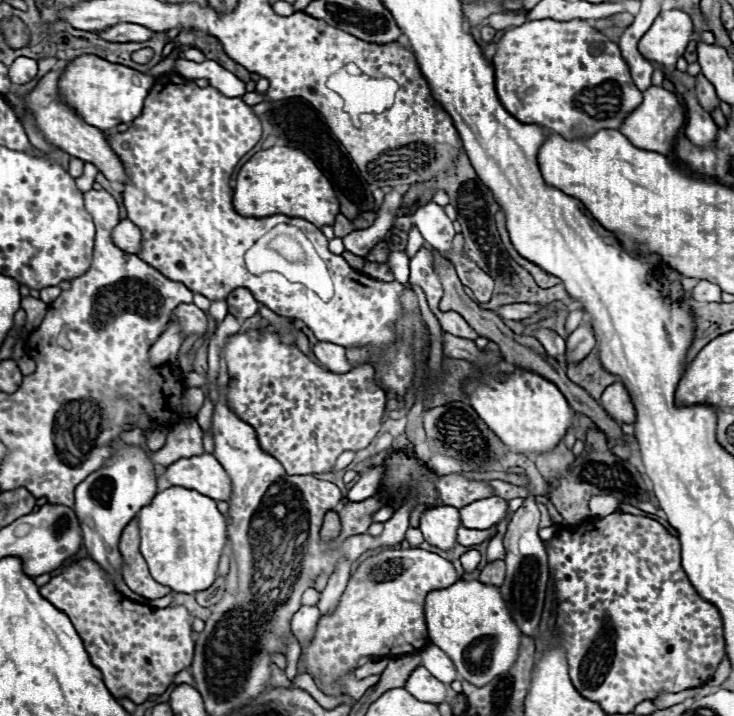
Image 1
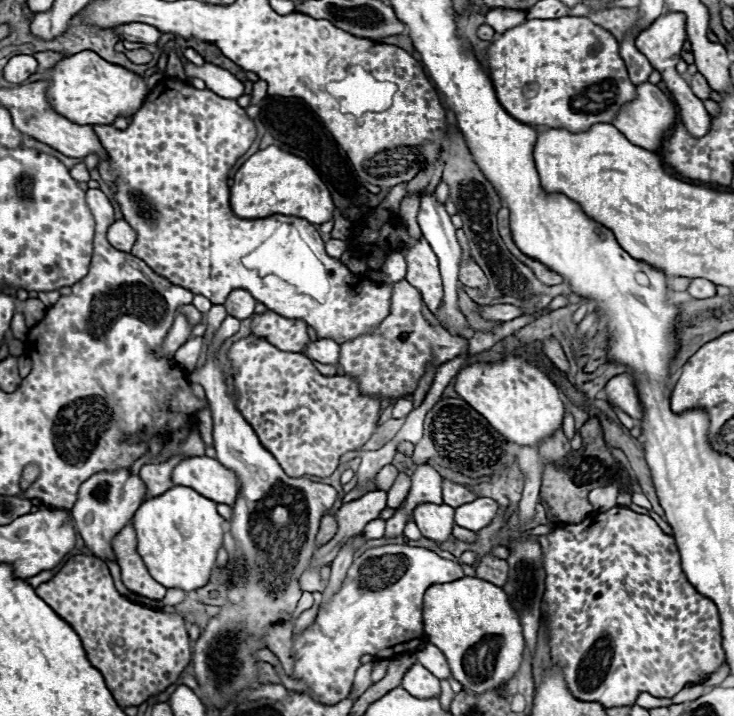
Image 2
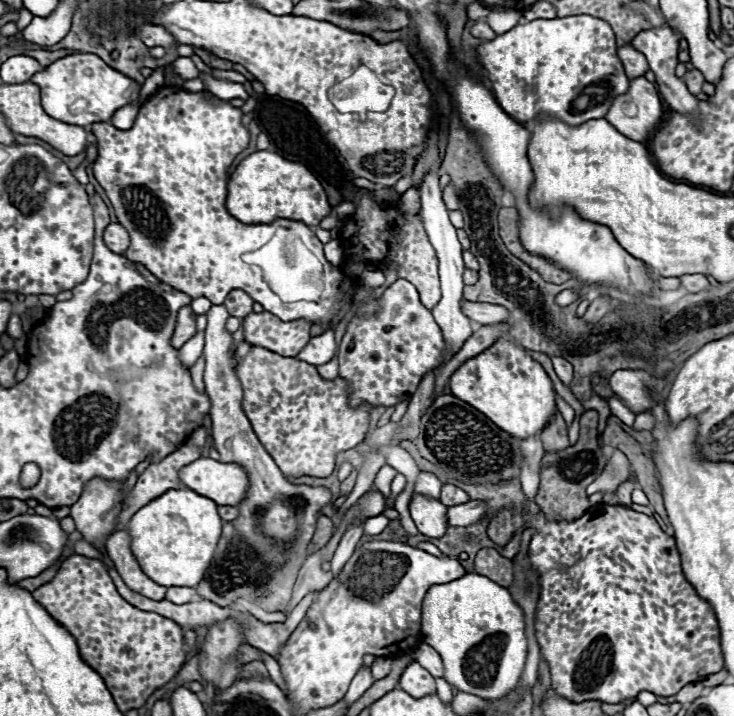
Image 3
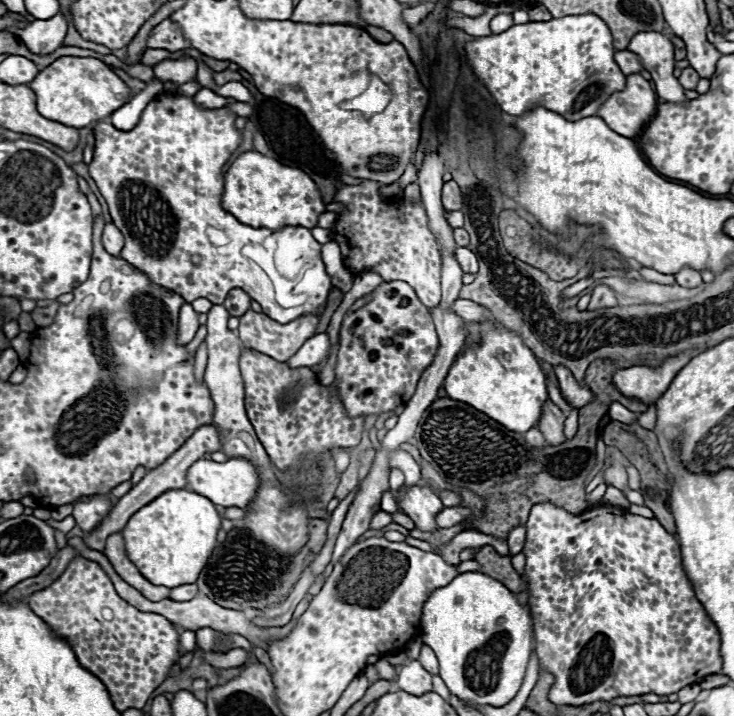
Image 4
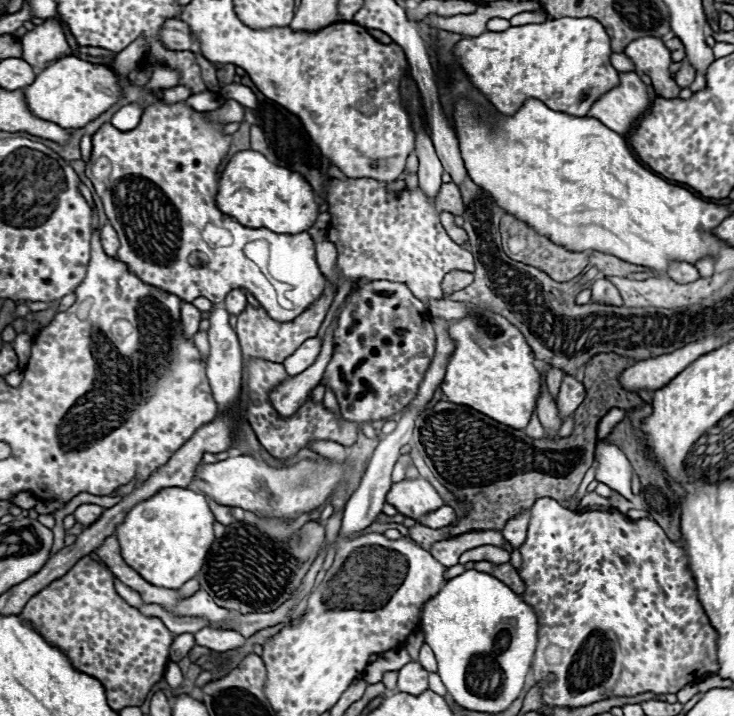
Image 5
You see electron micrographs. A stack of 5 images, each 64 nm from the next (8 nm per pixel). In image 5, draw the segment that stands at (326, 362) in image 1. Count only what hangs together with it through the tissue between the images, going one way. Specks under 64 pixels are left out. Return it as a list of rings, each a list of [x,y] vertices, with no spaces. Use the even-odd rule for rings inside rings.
[[[316,336],[316,338],[310,338],[306,340],[292,356],[288,356],[284,360],[284,366],[286,366],[286,372],[290,376],[296,376],[300,372],[304,372],[310,364],[314,364],[314,360],[318,358],[318,352],[322,350],[322,340]]]

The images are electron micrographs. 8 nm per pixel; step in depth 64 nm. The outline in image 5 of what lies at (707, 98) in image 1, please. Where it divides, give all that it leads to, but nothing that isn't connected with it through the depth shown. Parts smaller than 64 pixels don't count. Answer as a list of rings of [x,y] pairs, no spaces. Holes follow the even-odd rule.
[[[684,58],[684,60],[682,60],[682,68],[680,68],[678,74],[676,74],[676,82],[678,82],[680,88],[688,88],[688,86],[694,82],[694,78],[696,78],[696,70],[694,70],[692,64]]]

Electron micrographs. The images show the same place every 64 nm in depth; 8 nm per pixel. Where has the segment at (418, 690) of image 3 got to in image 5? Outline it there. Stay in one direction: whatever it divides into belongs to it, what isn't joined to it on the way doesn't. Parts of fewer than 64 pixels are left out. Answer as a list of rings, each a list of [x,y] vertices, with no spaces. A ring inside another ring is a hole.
[[[408,662],[398,670],[398,690],[418,696],[428,690],[428,672],[418,662]]]

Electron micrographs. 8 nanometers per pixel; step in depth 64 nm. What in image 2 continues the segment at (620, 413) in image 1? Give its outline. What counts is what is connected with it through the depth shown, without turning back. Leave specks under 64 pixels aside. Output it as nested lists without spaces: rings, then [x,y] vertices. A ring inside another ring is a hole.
[[[620,374],[620,376],[612,378],[604,390],[606,390],[606,402],[610,406],[620,408],[634,420],[642,418],[642,406],[638,402],[638,394],[636,394],[630,374]]]

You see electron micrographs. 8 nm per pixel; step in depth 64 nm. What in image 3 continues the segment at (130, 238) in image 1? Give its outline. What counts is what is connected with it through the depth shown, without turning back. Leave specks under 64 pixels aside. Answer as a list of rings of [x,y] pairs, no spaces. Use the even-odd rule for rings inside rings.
[[[110,224],[106,230],[104,230],[104,242],[106,246],[116,252],[116,254],[124,254],[126,248],[130,246],[130,236],[126,232],[126,228],[122,228],[122,224]]]

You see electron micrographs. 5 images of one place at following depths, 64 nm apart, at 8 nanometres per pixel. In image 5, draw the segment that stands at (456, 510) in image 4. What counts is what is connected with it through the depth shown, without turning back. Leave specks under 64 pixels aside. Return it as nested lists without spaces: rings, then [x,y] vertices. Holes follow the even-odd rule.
[[[442,506],[442,508],[438,508],[436,512],[430,512],[430,514],[422,520],[422,524],[428,526],[428,528],[446,528],[446,526],[450,526],[452,522],[456,522],[456,512],[454,512],[454,508],[450,508],[450,506]]]

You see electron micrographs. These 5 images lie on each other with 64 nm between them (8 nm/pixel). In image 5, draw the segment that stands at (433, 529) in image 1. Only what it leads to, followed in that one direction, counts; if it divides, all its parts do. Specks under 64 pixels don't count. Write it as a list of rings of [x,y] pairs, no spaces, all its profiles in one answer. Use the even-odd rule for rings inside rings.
[[[424,478],[402,480],[392,484],[386,500],[404,516],[414,518],[416,522],[426,516],[426,512],[434,512],[434,508],[442,508],[444,500]]]

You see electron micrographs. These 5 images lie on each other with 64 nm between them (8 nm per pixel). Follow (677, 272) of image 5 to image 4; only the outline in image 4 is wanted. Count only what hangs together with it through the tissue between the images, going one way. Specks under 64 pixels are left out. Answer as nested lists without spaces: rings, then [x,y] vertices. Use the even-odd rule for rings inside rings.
[[[682,268],[678,274],[674,274],[674,278],[676,278],[676,282],[678,282],[680,286],[684,286],[684,288],[696,288],[698,284],[702,284],[700,272],[696,272],[696,270],[692,270],[692,268]]]

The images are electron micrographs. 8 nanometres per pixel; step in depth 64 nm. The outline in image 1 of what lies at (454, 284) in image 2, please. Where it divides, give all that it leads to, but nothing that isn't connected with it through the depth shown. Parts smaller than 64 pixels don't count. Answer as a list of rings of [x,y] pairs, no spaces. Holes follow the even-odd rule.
[[[428,202],[420,206],[412,216],[402,216],[395,220],[395,227],[405,232],[409,231],[411,225],[418,226],[424,240],[432,244],[442,256],[452,250],[452,238],[456,232],[442,206]]]

